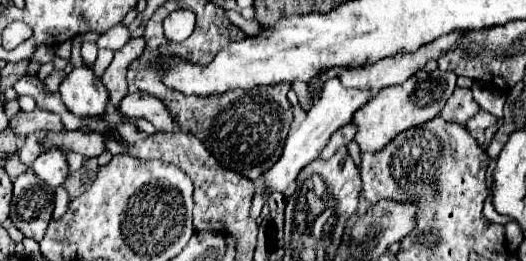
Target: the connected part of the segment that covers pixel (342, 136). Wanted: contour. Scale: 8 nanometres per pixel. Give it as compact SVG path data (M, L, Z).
M346 124L344 128L340 128L340 130L332 136L332 140L328 142L328 146L326 146L324 152L320 154L320 158L328 160L332 154L336 154L336 150L338 150L340 146L348 146L348 144L352 142L354 134L356 134L356 126L354 126L354 124Z

